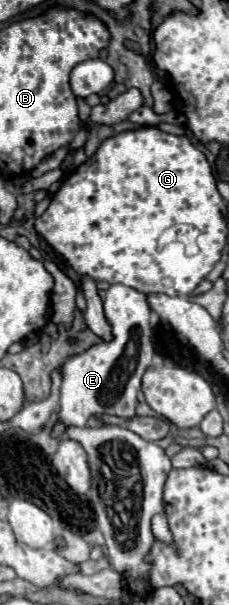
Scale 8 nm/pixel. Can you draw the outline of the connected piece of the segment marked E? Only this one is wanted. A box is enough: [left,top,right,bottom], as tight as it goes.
[53,284,155,436]

